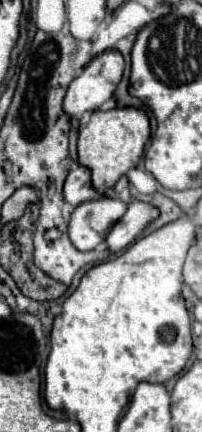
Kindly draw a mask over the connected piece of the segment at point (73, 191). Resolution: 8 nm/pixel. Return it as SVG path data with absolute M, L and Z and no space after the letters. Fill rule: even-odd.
M74 165L64 183L64 201L78 207L84 201L96 199L98 193L90 185L90 171L82 165Z

